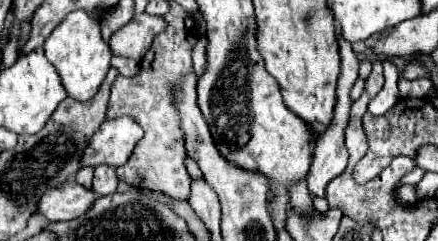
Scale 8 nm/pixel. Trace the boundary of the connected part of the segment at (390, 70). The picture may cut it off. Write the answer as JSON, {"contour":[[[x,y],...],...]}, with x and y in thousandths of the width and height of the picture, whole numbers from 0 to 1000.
{"contour":[[[888,245],[874,253],[874,286],[879,286],[879,353],[874,353],[870,386],[842,427],[842,469],[852,469],[852,477],[874,477],[879,461],[888,461],[902,436],[902,419],[911,419],[911,378],[906,378],[911,295]]]}

